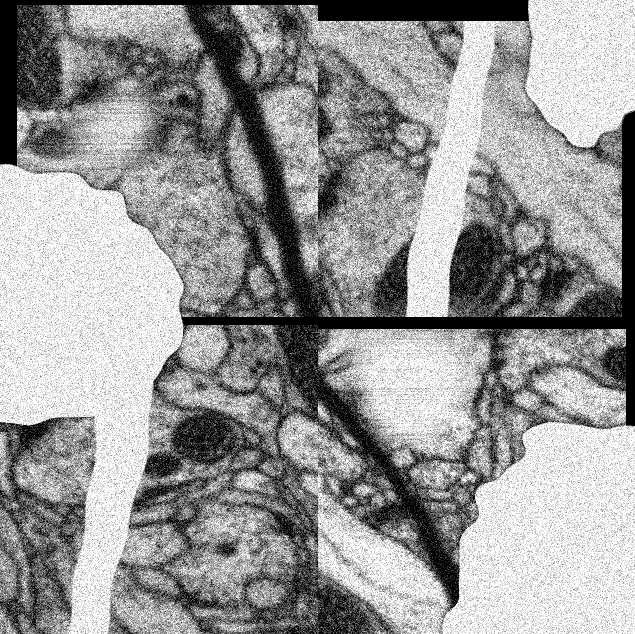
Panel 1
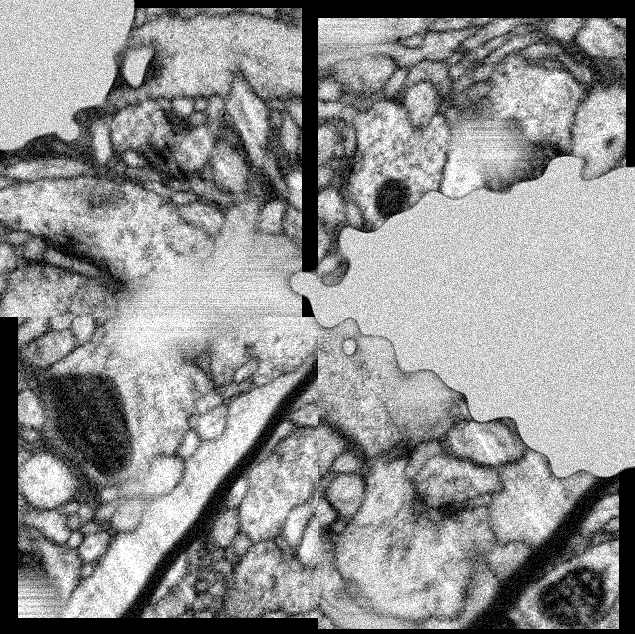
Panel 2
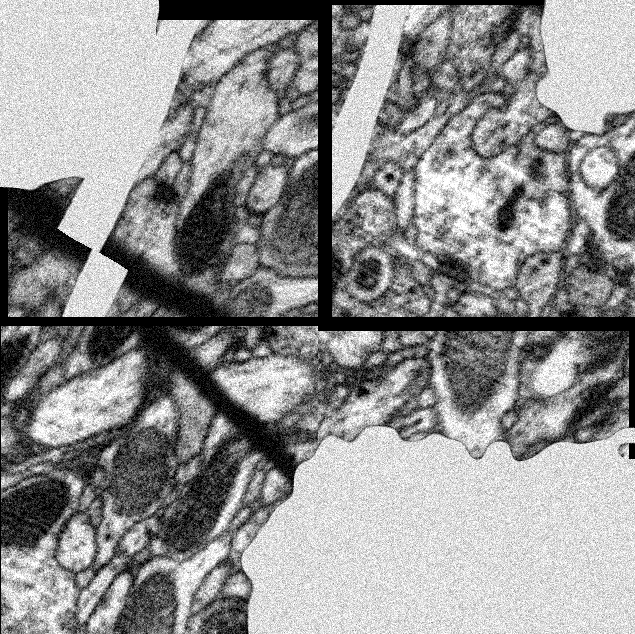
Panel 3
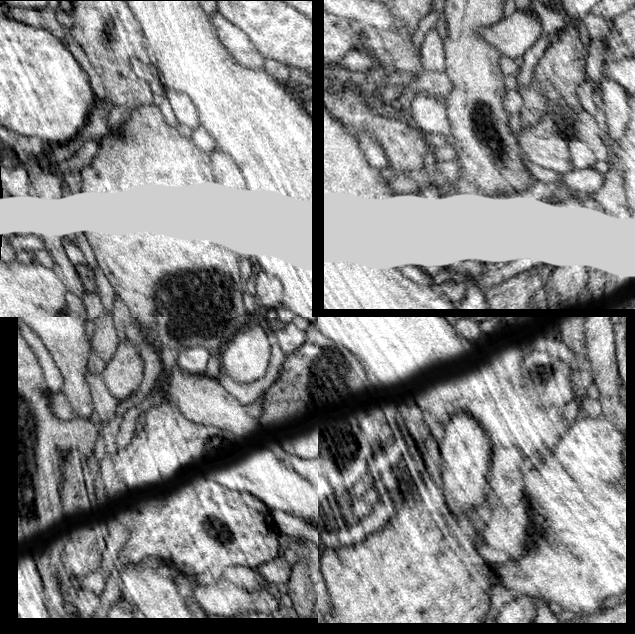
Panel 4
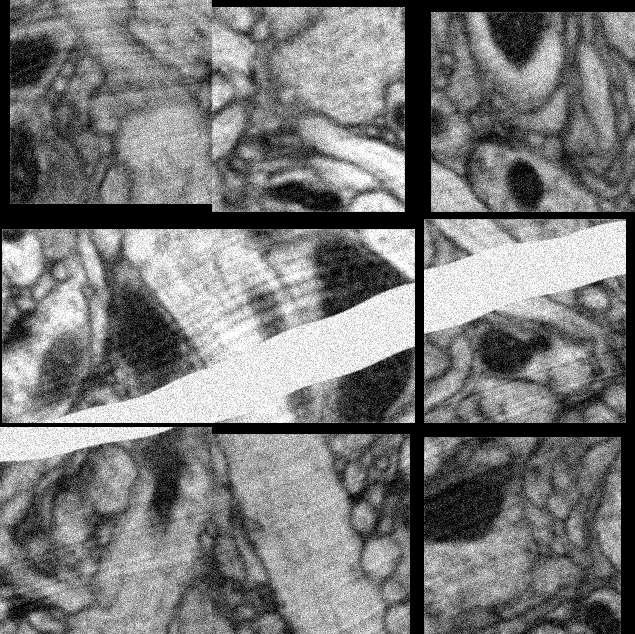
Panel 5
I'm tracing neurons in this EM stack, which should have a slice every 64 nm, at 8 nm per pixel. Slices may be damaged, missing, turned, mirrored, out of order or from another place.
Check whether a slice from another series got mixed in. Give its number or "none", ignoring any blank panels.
3

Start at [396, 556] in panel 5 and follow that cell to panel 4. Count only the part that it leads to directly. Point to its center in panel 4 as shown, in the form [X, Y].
[225, 170]

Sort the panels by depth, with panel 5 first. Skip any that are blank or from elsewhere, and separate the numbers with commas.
5, 2, 4, 1

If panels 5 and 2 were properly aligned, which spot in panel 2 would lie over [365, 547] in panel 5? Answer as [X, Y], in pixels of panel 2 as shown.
[154, 495]

